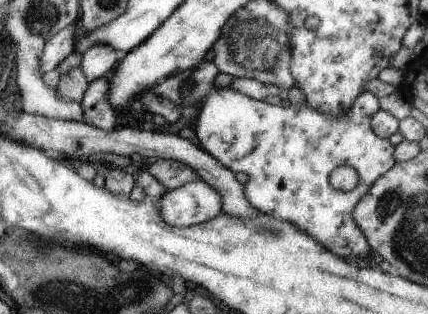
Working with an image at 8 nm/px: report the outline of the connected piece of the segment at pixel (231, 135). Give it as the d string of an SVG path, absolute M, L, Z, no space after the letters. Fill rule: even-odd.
M202 61L188 78L193 85L189 89L180 89L182 107L198 105L199 114L194 123L196 144L234 174L247 174L249 179L243 185L245 197L249 205L255 207L259 213L297 225L301 231L315 237L320 245L325 245L335 255L356 256L361 260L371 258L367 239L355 224L353 209L367 195L371 185L396 161L390 139L378 137L371 127L371 119L380 111L380 100L369 91L363 92L343 117L331 117L305 104L291 104L289 107L269 105L263 100L235 93L229 87L217 89L213 85L217 73L220 72L215 63ZM339 166L352 167L358 174L357 185L349 192L339 191L331 186L330 174Z

